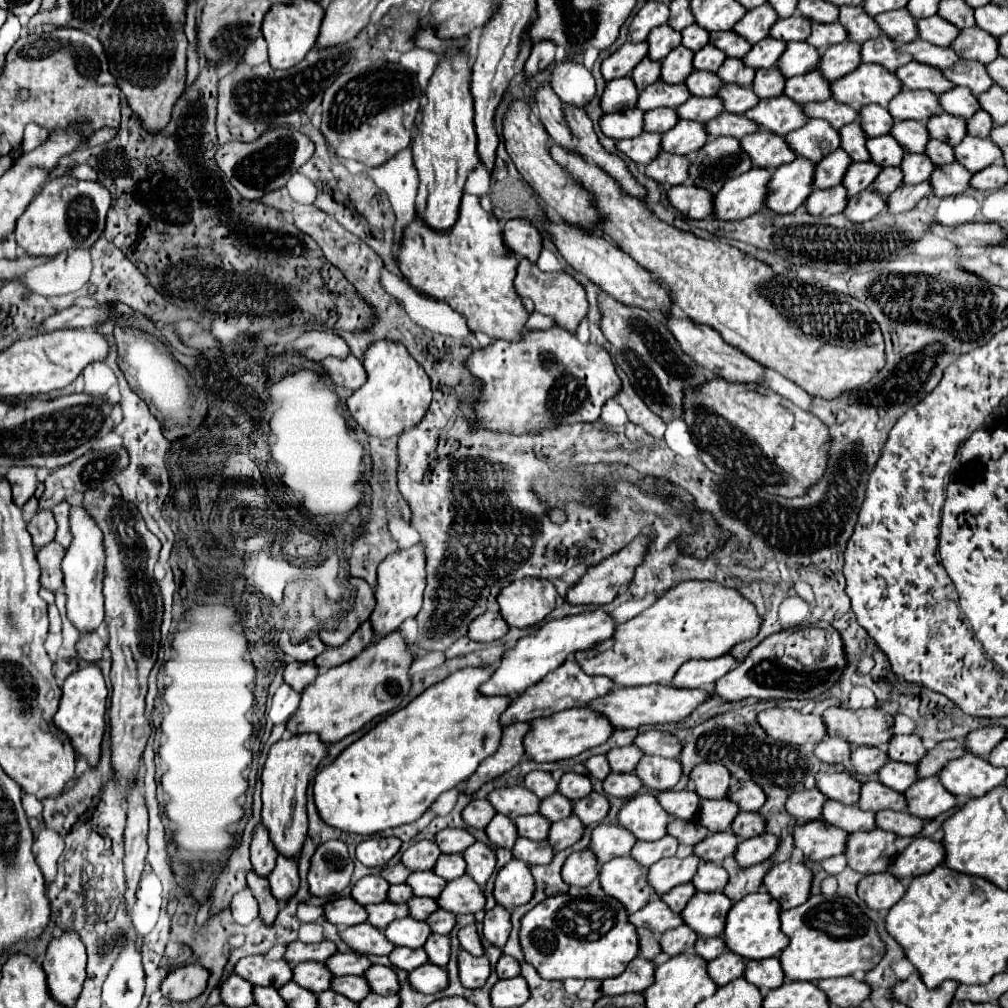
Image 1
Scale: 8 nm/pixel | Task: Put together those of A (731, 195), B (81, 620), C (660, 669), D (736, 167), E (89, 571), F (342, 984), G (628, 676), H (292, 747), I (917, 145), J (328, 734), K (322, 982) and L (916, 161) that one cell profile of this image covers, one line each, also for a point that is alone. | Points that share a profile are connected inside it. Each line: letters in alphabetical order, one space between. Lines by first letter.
A
B E
C G
D
F
H
I
J
K
L

